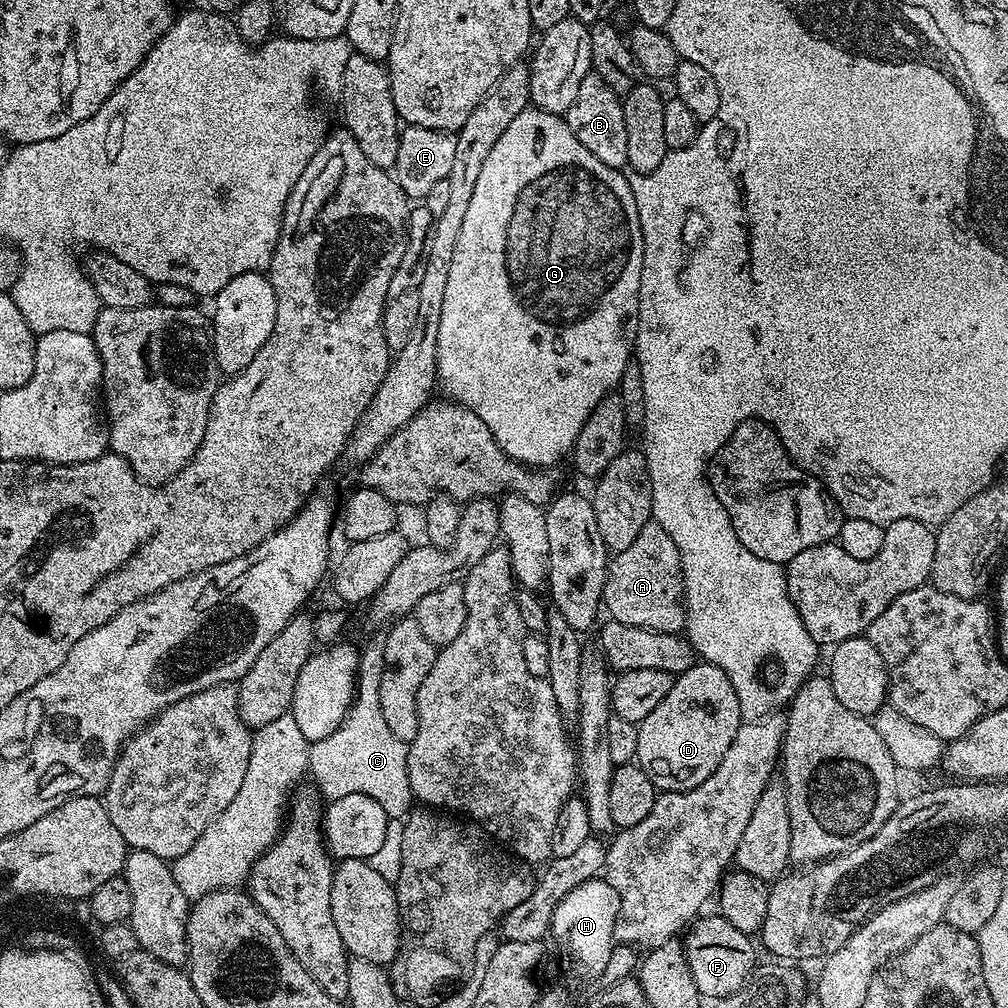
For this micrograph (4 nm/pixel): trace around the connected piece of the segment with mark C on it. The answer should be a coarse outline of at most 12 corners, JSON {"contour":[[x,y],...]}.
{"contour":[[385,635],[361,651],[356,696],[308,772],[325,801],[414,807],[408,744],[382,715]]}

